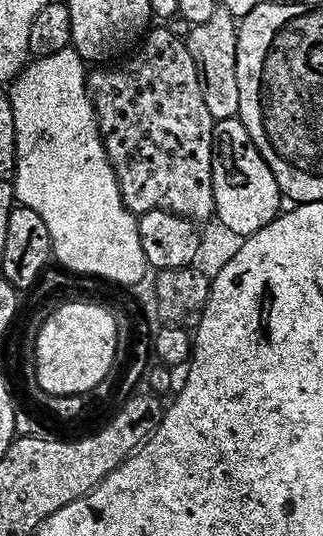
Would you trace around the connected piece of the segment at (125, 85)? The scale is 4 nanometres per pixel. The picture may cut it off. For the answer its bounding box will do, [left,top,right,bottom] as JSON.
[89,28,217,221]

